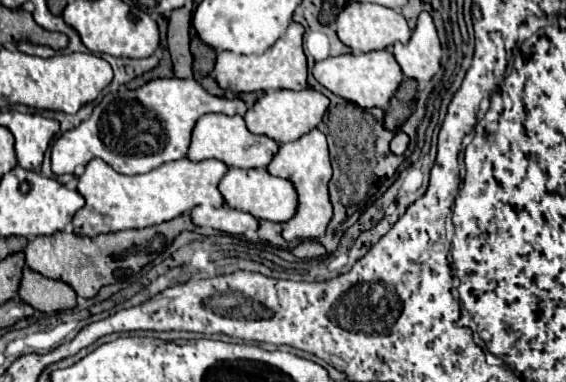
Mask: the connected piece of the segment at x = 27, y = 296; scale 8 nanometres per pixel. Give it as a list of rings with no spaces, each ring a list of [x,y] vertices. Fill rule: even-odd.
[[[27,266],[23,268],[23,278],[21,278],[17,296],[25,304],[45,314],[69,310],[75,306],[75,298],[77,298],[75,292],[65,282],[43,278],[41,274],[33,272]]]

